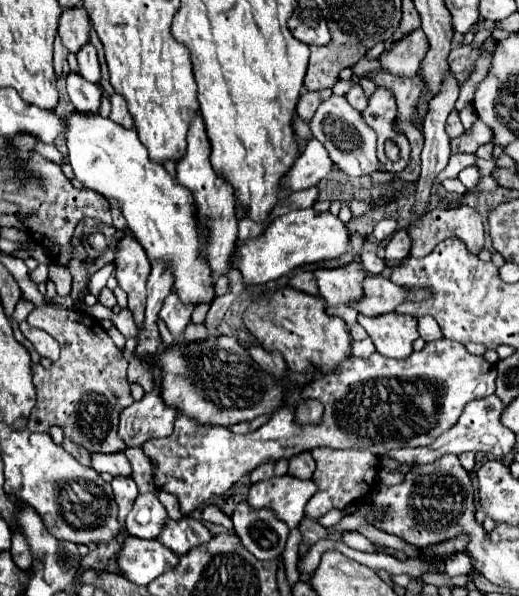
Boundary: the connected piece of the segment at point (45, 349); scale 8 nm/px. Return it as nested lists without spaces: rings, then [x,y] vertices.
[[[21,322],[19,328],[21,328],[23,336],[33,344],[33,348],[35,348],[41,356],[45,356],[45,358],[49,358],[49,360],[53,360],[53,362],[59,358],[59,344],[57,344],[57,340],[55,340],[53,336],[49,336],[49,334],[43,332],[43,330],[31,328],[31,326],[25,324],[25,322]]]

